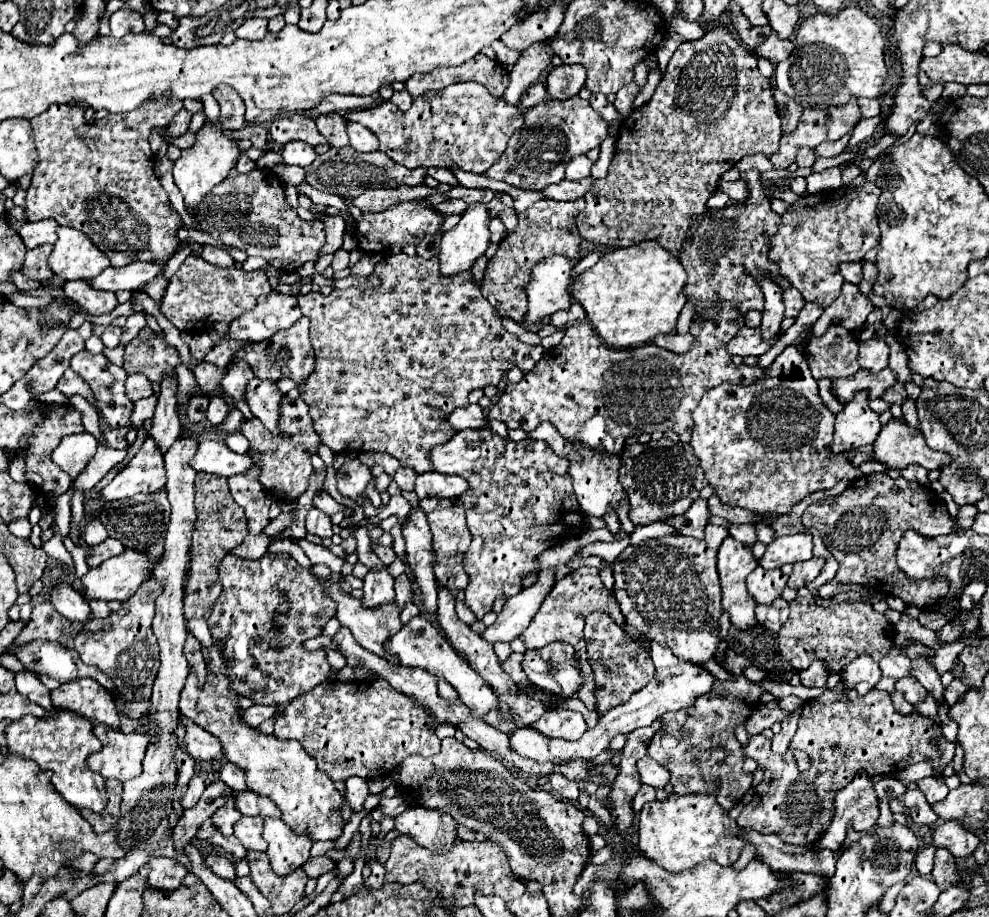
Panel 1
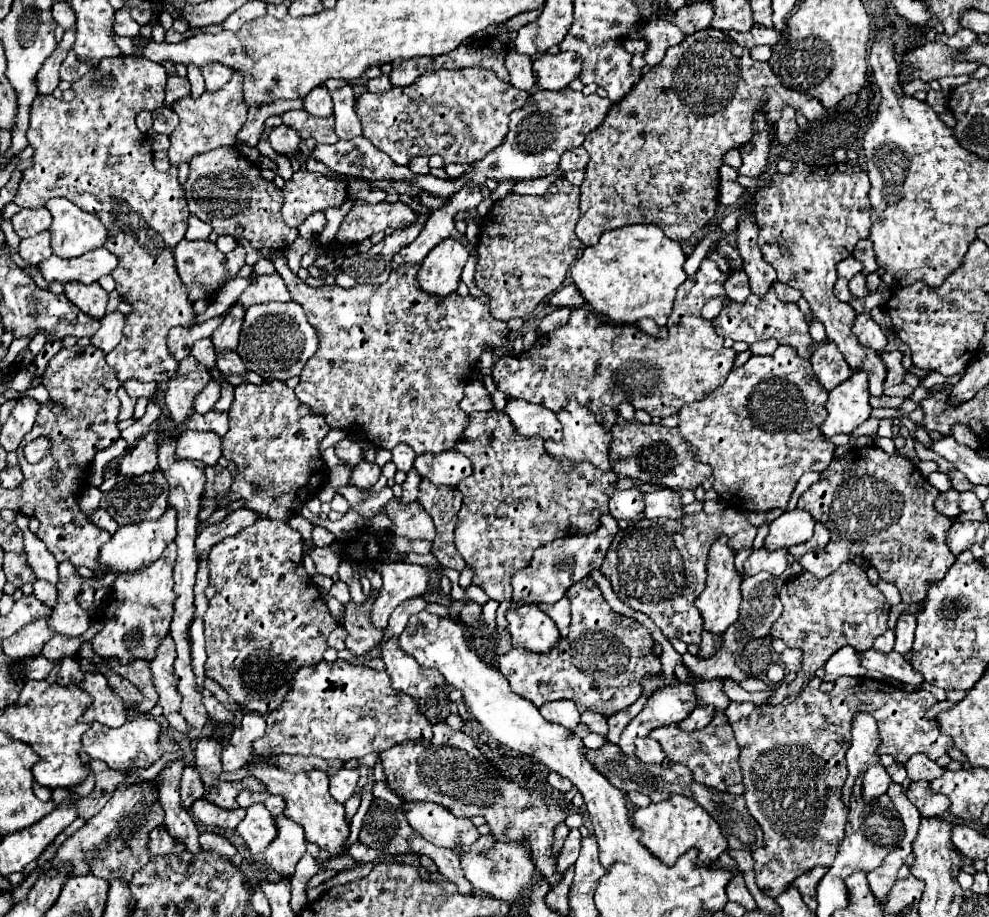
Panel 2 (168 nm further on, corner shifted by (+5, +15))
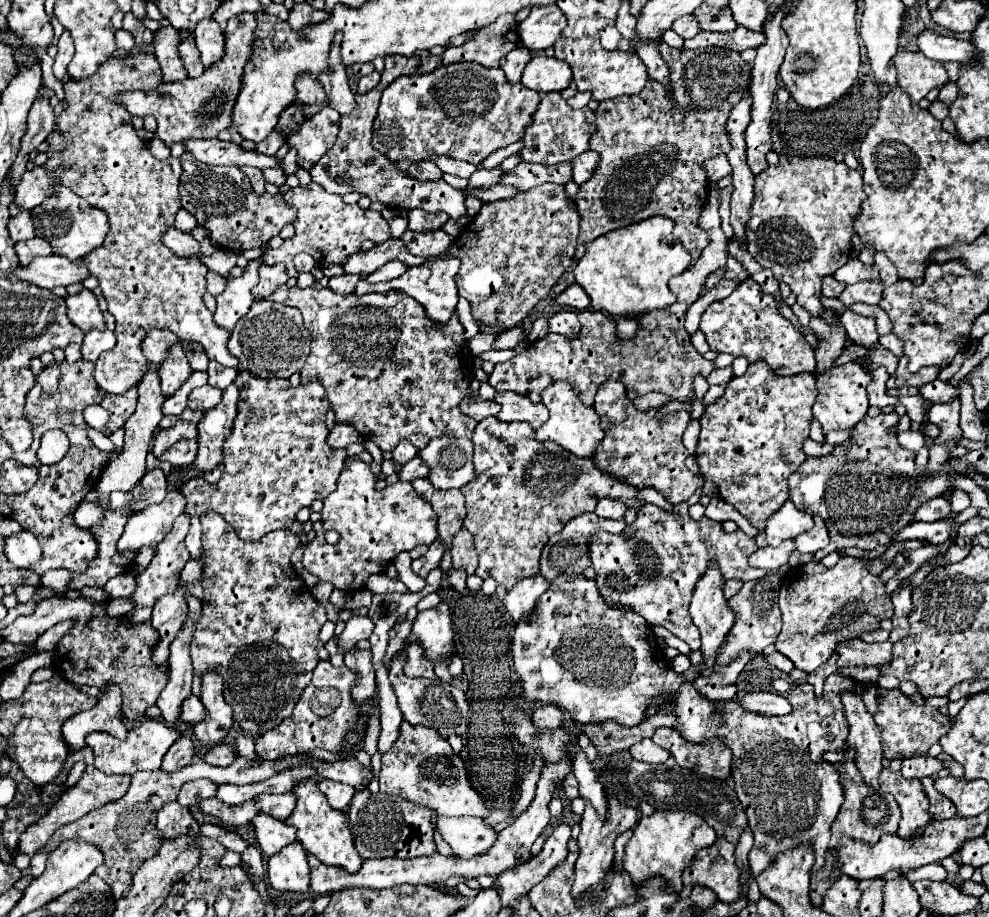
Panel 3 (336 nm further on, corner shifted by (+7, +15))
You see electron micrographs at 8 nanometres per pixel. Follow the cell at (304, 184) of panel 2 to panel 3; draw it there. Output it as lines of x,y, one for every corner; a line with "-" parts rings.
316,183
298,185
298,187
288,189
284,193
284,201
288,201
288,205
292,205
292,209
296,209
296,221
294,221
296,235
292,239
284,241
282,247
268,251
264,255
264,263
268,263
268,265
276,265
278,261
284,263
288,277
294,277
292,259
298,253
310,253
312,257
318,259
318,263
322,263
322,259
324,259
326,263
342,265
346,261
348,253
360,251
360,245
366,239
372,239
376,245
380,245
390,235
390,225
382,217
382,213
372,211
372,209
360,209
360,205
346,205
340,195
326,193

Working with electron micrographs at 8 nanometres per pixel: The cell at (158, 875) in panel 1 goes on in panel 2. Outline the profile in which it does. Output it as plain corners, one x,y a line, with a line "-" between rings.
156,827
150,833
150,853
152,855
170,855
170,853
180,853
184,851
186,845
174,837
170,837
170,833
166,833
166,827

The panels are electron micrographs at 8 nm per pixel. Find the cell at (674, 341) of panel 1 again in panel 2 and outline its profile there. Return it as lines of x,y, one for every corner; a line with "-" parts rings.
642,319
636,323
636,327
646,333
646,335
652,335
652,337
666,337
668,335
668,329
666,327
658,327
654,321
650,319

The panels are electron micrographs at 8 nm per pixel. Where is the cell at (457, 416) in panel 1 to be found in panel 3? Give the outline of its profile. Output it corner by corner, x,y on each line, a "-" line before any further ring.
474,379
470,383
470,389
472,389
472,395
464,399
464,403
460,403
460,411
476,421
482,421
490,415
496,415
500,411
500,405
496,405
496,401
486,401
478,395
478,389
480,389
480,381

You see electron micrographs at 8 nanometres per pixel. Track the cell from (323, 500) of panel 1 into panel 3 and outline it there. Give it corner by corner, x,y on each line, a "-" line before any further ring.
352,457
346,461
353,461
340,473
337,479
337,487
334,493
330,493
324,499
324,509
322,509
322,533
328,529
336,529
340,533
340,541
336,545
330,545
324,537
314,539
304,547
304,569
308,569
312,575
316,575
322,581
330,581
336,589
342,591
356,591
362,589
366,579
372,573
382,573
390,565
390,561
400,553
400,551
410,551
416,545
430,545
436,541
436,515
432,507
420,499
420,495
412,489
408,481
398,481
390,487
386,487
382,493
376,491
376,477
370,469
370,465
360,460
360,457

